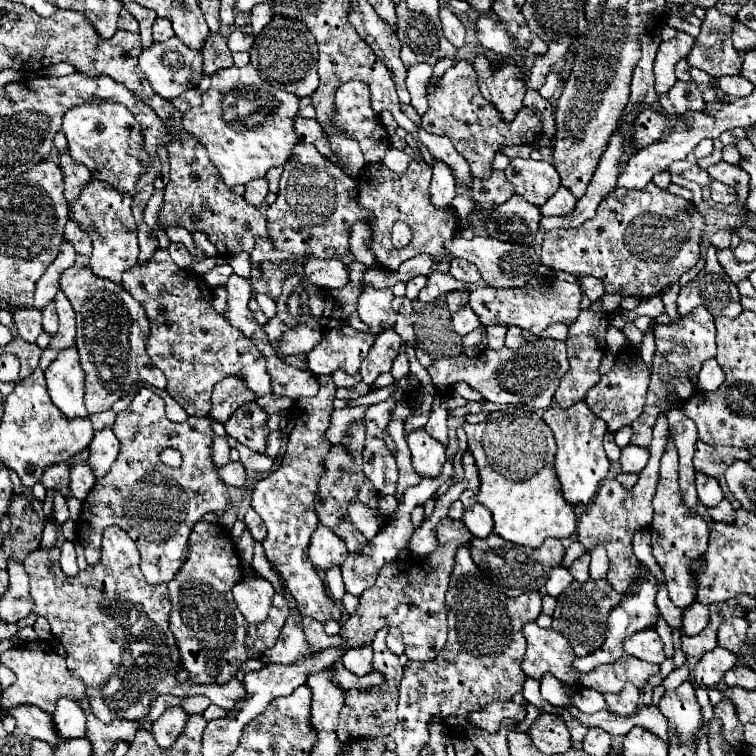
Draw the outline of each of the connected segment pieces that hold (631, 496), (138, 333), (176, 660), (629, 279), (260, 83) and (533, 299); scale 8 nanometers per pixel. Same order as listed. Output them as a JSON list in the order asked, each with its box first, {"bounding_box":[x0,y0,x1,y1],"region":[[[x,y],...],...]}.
[{"bounding_box":[577,415,669,593],"region":[[[665,415],[659,417],[659,421],[655,423],[653,429],[653,441],[651,441],[651,457],[649,463],[645,465],[645,469],[639,473],[639,481],[633,489],[623,489],[615,479],[605,479],[593,499],[591,505],[585,507],[585,511],[579,517],[577,523],[577,539],[579,543],[585,547],[585,553],[591,551],[591,547],[595,545],[603,545],[609,557],[609,573],[607,573],[607,581],[611,583],[611,587],[617,593],[625,593],[629,583],[633,581],[633,575],[639,571],[639,561],[633,555],[633,533],[639,529],[649,527],[651,523],[651,497],[655,495],[655,485],[659,483],[659,461],[667,449],[667,439],[669,439],[669,425]]]},{"bounding_box":[61,221,167,413],"region":[[[69,221],[65,225],[65,241],[69,241],[73,245],[77,257],[75,257],[75,263],[63,271],[61,289],[65,291],[67,299],[71,301],[73,309],[75,309],[75,315],[77,315],[77,341],[75,341],[75,345],[79,349],[81,367],[85,371],[85,407],[87,407],[87,411],[101,413],[101,411],[111,409],[111,405],[117,399],[127,397],[129,389],[139,381],[145,381],[157,389],[165,389],[167,379],[163,377],[163,373],[159,373],[159,369],[155,369],[155,365],[151,365],[151,359],[147,357],[147,351],[145,351],[147,337],[149,337],[149,321],[147,321],[145,309],[121,285],[115,285],[113,281],[95,277],[91,273],[91,269],[87,265],[89,255],[91,255],[91,239],[73,221]]]},{"bounding_box":[23,525,245,723],"region":[[[111,525],[103,531],[101,543],[101,559],[95,567],[87,567],[79,571],[75,577],[67,577],[59,565],[61,549],[35,549],[23,559],[23,567],[31,581],[31,595],[35,599],[33,613],[41,615],[49,621],[51,633],[61,641],[67,651],[67,669],[71,675],[79,677],[87,687],[87,697],[91,701],[91,711],[103,723],[111,723],[115,717],[119,719],[143,719],[147,709],[159,695],[175,695],[179,699],[187,699],[193,695],[205,695],[211,703],[231,711],[235,703],[245,697],[243,683],[235,677],[225,685],[215,685],[215,689],[187,689],[177,683],[175,675],[181,667],[181,657],[177,651],[175,637],[169,629],[169,593],[167,585],[149,585],[139,569],[139,551],[131,537],[117,525]]]},{"bounding_box":[541,181,703,297],"region":[[[653,181],[647,189],[625,189],[615,187],[597,207],[597,215],[585,221],[577,229],[555,229],[547,231],[541,249],[541,263],[555,271],[567,271],[575,277],[593,275],[603,281],[605,293],[617,293],[621,297],[653,297],[665,287],[679,281],[685,271],[697,263],[699,239],[703,237],[703,217],[697,207],[679,195],[659,189]]]},{"bounding_box":[183,65,299,185],"region":[[[253,65],[227,67],[211,75],[211,89],[203,93],[203,105],[183,115],[183,127],[197,137],[217,165],[225,185],[245,185],[253,177],[265,177],[271,167],[283,165],[299,143],[293,121],[299,97],[267,85]]]},{"bounding_box":[469,277,581,335],"region":[[[533,277],[527,285],[519,289],[495,289],[477,287],[471,291],[469,307],[479,317],[481,325],[515,325],[539,335],[545,327],[553,323],[571,325],[581,313],[581,289],[577,283],[567,283],[555,277]]]}]

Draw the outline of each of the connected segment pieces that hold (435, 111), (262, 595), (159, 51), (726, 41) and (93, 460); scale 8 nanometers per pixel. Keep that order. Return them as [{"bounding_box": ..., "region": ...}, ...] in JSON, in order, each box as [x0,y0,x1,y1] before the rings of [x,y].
[{"bounding_box":[421,61,541,179],"region":[[[457,61],[441,79],[439,85],[429,85],[427,89],[427,101],[429,111],[421,117],[423,129],[435,135],[445,135],[451,139],[453,147],[465,157],[465,161],[471,167],[473,177],[487,179],[491,175],[491,161],[497,151],[501,151],[507,145],[529,145],[537,143],[541,137],[541,125],[539,117],[531,113],[531,109],[521,109],[511,125],[505,121],[499,121],[499,113],[491,109],[489,101],[483,101],[483,95],[479,93],[479,85],[475,81],[475,69],[469,61]]]},{"bounding_box":[233,577,275,623],"region":[[[245,577],[233,587],[233,597],[249,623],[261,623],[267,617],[275,591],[261,577]]]},{"bounding_box":[139,37,203,99],"region":[[[171,37],[167,41],[153,43],[149,49],[145,49],[139,55],[139,67],[143,69],[143,73],[147,73],[155,93],[159,93],[165,99],[175,99],[183,91],[195,89],[199,85],[199,79],[203,75],[203,57],[199,51],[193,51],[187,45],[183,45],[183,41],[179,41],[177,37]]]},{"bounding_box":[689,7,741,77],"region":[[[713,7],[707,9],[701,33],[695,39],[695,47],[689,53],[689,65],[707,71],[711,77],[739,75],[741,55],[731,43],[731,29],[735,17],[723,17]]]},{"bounding_box":[89,429,119,479],"region":[[[111,429],[97,431],[91,445],[89,445],[89,467],[95,475],[95,479],[101,479],[113,465],[119,451],[119,441],[115,441],[115,433]]]}]

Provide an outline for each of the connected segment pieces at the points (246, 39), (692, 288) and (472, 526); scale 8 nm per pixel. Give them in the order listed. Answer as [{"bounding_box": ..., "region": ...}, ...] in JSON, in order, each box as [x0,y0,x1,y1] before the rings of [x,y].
[{"bounding_box":[229,25,253,51],"region":[[[241,25],[241,27],[235,27],[233,33],[229,35],[229,49],[231,51],[249,51],[249,47],[253,45],[253,29],[251,25]]]},{"bounding_box":[677,247,743,319],"region":[[[715,247],[707,249],[705,269],[693,281],[681,287],[677,299],[677,313],[683,317],[699,305],[705,305],[713,317],[725,315],[729,319],[735,319],[743,311],[737,285],[723,271]]]},{"bounding_box":[463,503,493,537],"region":[[[475,503],[473,507],[465,509],[463,513],[463,525],[469,529],[469,533],[473,537],[487,537],[489,533],[493,533],[493,525],[491,525],[491,515],[487,513],[487,509],[483,509],[483,505]]]}]

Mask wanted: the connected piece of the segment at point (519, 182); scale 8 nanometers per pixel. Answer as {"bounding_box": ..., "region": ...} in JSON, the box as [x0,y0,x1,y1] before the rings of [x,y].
{"bounding_box":[505,159,561,205],"region":[[[513,159],[505,169],[507,179],[515,185],[515,193],[533,205],[543,205],[547,197],[559,189],[561,181],[555,173],[555,167],[547,161],[533,159]]]}

